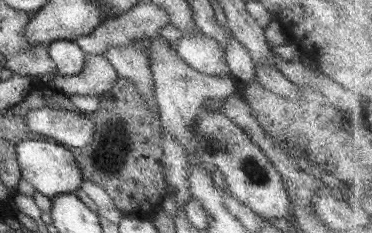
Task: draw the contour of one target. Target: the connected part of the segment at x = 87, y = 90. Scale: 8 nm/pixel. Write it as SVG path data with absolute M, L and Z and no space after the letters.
M88 54L81 74L56 76L48 86L65 95L100 97L116 85L117 72L104 55Z

